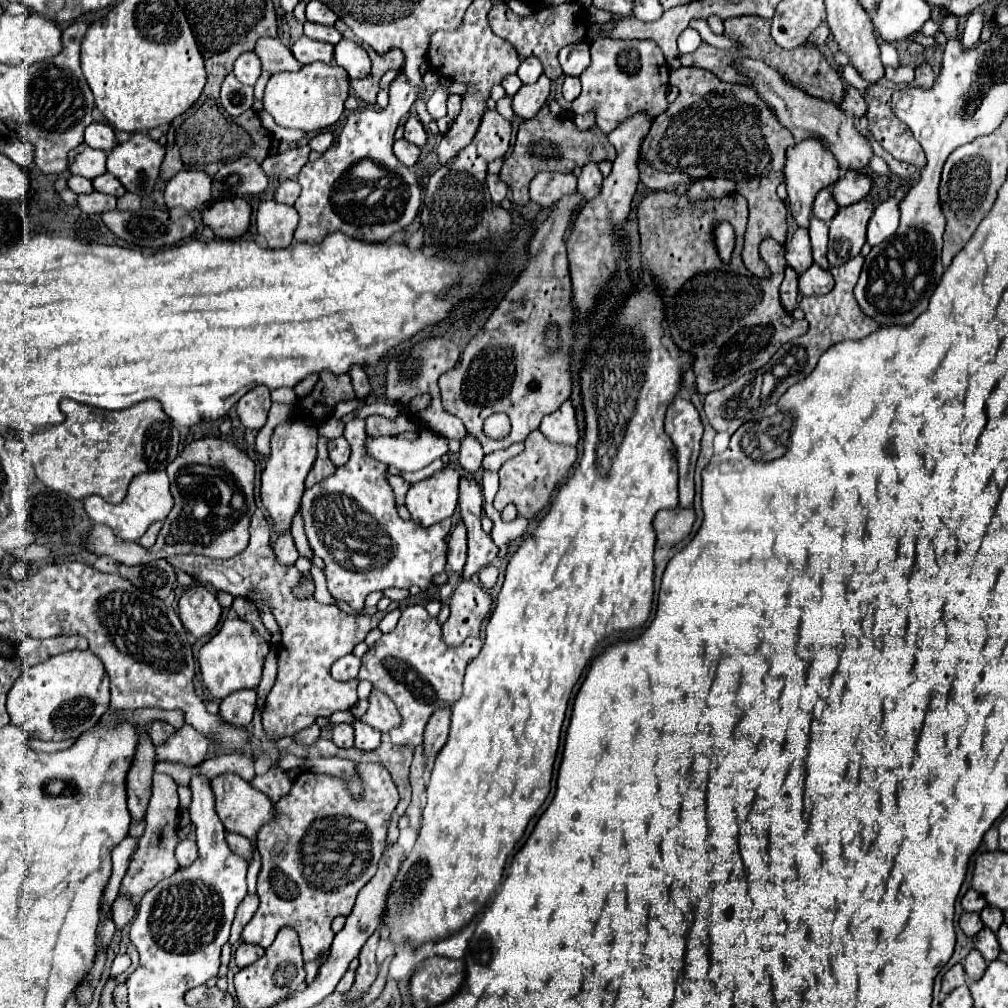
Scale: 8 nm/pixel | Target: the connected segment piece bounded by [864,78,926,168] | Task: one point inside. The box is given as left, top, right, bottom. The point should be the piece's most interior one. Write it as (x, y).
(894, 136)

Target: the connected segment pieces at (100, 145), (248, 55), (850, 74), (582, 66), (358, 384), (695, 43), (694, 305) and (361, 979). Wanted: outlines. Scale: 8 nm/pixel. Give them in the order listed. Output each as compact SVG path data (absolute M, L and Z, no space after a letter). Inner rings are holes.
M102 122L90 124L86 128L86 140L84 142L88 146L104 150L104 152L110 152L118 144L118 140L114 136L114 128L110 124L102 124Z
M244 52L234 62L234 76L248 86L254 86L260 76L260 60L254 52Z
M850 64L842 68L842 78L844 78L844 80L850 84L850 86L858 88L860 92L864 92L864 90L870 86L868 82L864 82L864 78L862 78L862 76L860 76L860 74L854 70L854 66L850 66Z
M586 42L560 50L560 66L566 76L580 76L590 64L590 46Z
M352 366L350 376L352 376L352 386L354 386L354 392L356 392L358 396L366 398L366 396L368 396L368 392L370 392L370 382L368 382L366 372L364 372L360 366Z
M686 28L684 32L682 32L682 36L678 38L678 50L680 50L680 54L688 54L688 52L694 52L698 46L700 46L700 36L698 36L698 32L696 30L692 30L692 28Z
M650 192L642 198L638 204L638 228L640 228L640 254L642 260L648 264L648 272L662 284L662 296L666 304L666 328L674 340L674 344L684 350L694 354L694 374L696 376L696 388L700 394L710 394L712 390L720 390L726 384L734 382L746 372L756 372L760 370L772 356L774 352L790 342L792 338L802 336L808 330L806 320L796 320L792 314L788 314L778 296L780 282L784 278L786 270L786 260L784 260L784 246L766 238L760 244L760 256L772 270L772 278L762 280L752 276L746 266L742 264L740 252L744 244L744 232L746 232L746 222L748 222L748 204L746 200L732 192L722 198L708 198L700 202L690 202L686 194L676 194L676 192ZM726 220L734 226L736 230L736 248L732 256L732 264L722 264L714 250L714 240L712 240L712 230L716 222Z
M374 932L368 942L364 944L364 948L360 950L360 966L356 970L356 982L352 986L352 990L348 992L348 998L360 998L368 988L370 984L376 980L376 974L378 974L378 966L376 966L376 948L378 948L378 932Z

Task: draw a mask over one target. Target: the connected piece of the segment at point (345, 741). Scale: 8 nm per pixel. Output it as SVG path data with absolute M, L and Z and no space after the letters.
M336 724L332 728L332 740L340 748L352 748L354 746L354 728L350 724Z

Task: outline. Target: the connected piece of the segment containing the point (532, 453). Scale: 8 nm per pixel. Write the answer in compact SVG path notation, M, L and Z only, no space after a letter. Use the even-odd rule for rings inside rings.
M536 430L530 432L528 438L524 440L524 450L518 456L508 458L498 472L500 488L494 498L494 508L500 512L500 510L504 510L504 506L514 504L518 510L518 516L532 518L538 510L542 510L550 502L550 496L552 496L556 484L574 466L576 456L578 454L576 454L574 446L554 444L554 442L548 442L544 434L540 434Z

